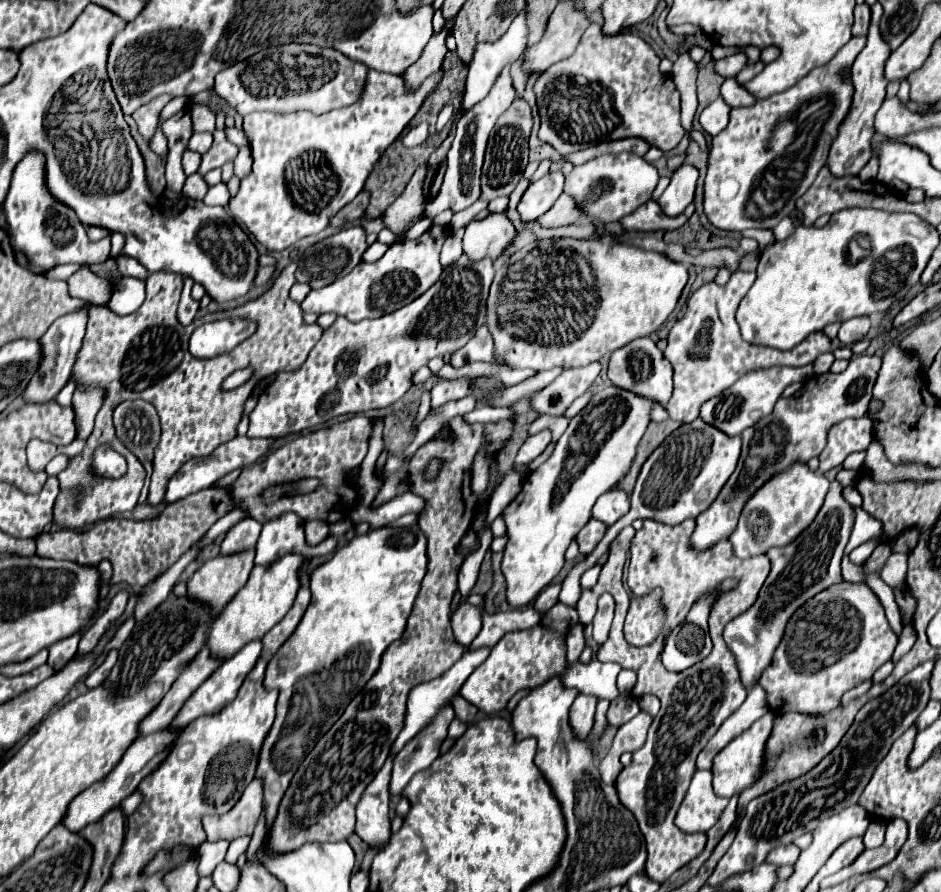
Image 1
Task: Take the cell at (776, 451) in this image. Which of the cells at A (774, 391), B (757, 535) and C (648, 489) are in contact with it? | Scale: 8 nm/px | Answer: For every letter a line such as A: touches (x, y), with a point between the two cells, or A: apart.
A: touches (763, 417)
B: touches (761, 487)
C: touches (726, 480)

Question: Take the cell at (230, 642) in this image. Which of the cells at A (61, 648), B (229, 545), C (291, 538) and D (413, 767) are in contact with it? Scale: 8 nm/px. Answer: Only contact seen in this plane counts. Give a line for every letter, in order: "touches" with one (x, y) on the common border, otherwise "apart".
A: apart
B: apart
C: touches (281, 558)
D: apart

